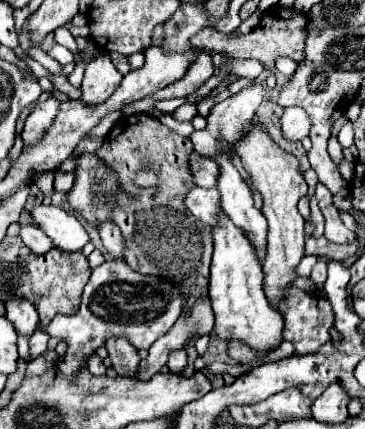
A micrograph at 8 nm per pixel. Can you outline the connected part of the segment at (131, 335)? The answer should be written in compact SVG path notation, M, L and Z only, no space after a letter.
M110 259L92 269L92 277L85 285L82 305L76 315L58 315L46 325L46 333L68 343L67 353L60 357L57 367L64 375L76 373L108 337L126 337L136 349L148 349L160 335L164 335L180 317L184 297L170 285L162 285L154 275L132 271L126 261Z

